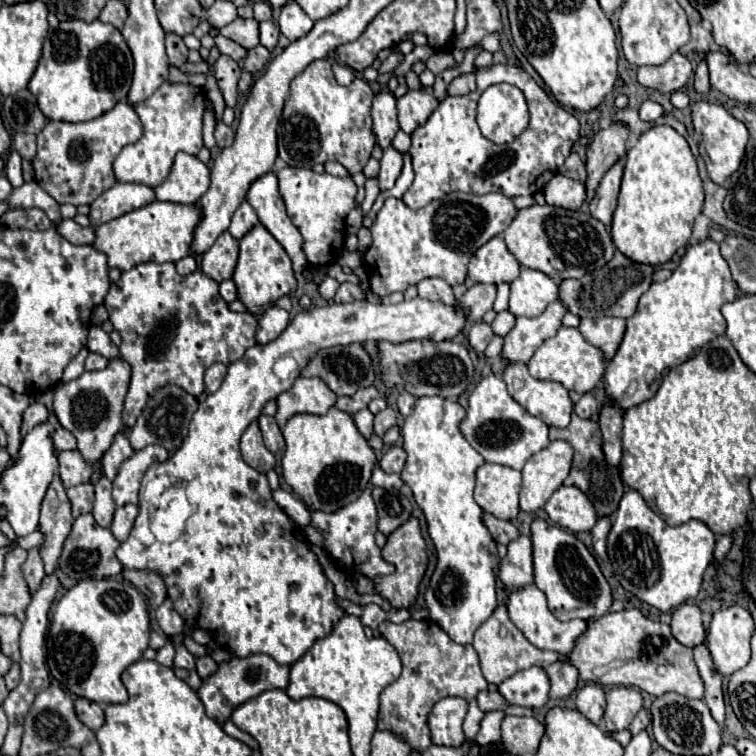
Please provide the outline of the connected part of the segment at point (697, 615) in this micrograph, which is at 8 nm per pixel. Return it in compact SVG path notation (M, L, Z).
M683 604L673 610L671 630L677 642L695 648L705 640L705 630L701 622L701 610L695 604Z

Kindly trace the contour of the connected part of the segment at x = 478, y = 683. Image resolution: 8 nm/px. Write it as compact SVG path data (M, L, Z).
M411 618L401 624L385 620L379 624L379 632L399 652L403 672L381 692L377 728L389 730L395 736L403 738L415 752L425 752L433 744L427 726L427 714L433 704L445 696L461 696L469 700L475 698L481 690L487 690L487 680L481 674L477 652L471 644L455 644L431 620Z

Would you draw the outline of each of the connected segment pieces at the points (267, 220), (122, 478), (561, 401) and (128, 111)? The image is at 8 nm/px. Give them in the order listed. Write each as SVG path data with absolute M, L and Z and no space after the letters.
M269 172L267 176L261 176L255 184L251 184L247 202L255 208L261 224L285 248L285 252L293 262L293 270L303 272L307 268L307 256L303 252L303 236L285 214L285 204L277 190L275 172Z
M147 446L143 450L137 450L131 458L127 458L115 480L113 480L113 500L117 506L123 504L137 504L137 494L139 494L139 486L141 486L141 478L145 474L145 470L153 464L153 462L163 462L167 460L169 452L163 446Z
M509 364L503 370L509 394L549 428L567 428L571 422L573 402L559 382L535 380L525 364Z
M127 102L115 104L111 112L89 122L47 122L43 132L37 134L37 154L31 162L35 168L35 180L59 204L91 204L117 182L113 174L113 160L125 146L135 144L141 134L141 120Z

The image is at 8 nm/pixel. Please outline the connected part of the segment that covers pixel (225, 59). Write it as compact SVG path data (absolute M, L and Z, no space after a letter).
M221 54L215 60L215 74L217 74L217 84L223 92L227 106L233 108L235 102L237 102L237 80L239 80L239 74L241 74L239 64L235 60L231 60L229 56Z

